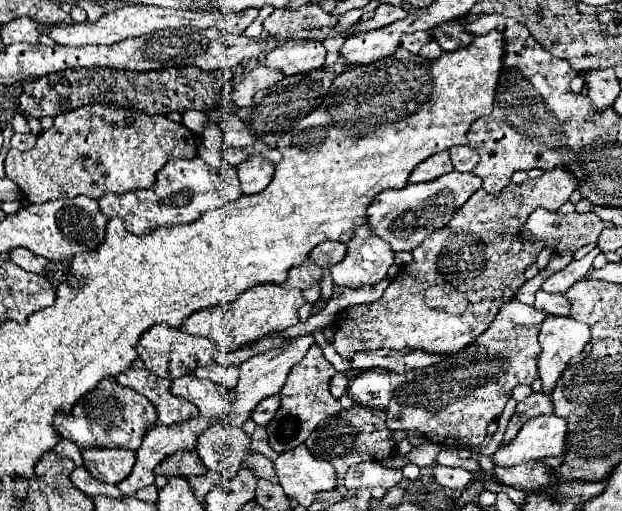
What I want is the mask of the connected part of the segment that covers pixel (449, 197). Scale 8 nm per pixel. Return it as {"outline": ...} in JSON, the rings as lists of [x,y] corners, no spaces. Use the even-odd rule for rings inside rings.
{"outline":[[[450,172],[432,182],[408,184],[400,190],[384,190],[366,210],[366,220],[372,232],[398,252],[412,252],[424,238],[448,226],[456,210],[482,186],[482,180],[472,172]]]}

